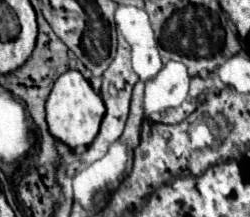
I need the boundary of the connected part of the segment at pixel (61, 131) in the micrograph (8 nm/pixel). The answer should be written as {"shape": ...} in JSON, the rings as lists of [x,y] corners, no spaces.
{"shape":[[[67,70],[65,74],[61,74],[57,78],[57,82],[53,84],[53,90],[47,98],[47,124],[49,124],[49,132],[57,140],[69,144],[71,148],[89,146],[95,140],[95,136],[99,134],[103,116],[105,116],[103,98],[93,90],[89,80],[85,80],[79,70]]]}

